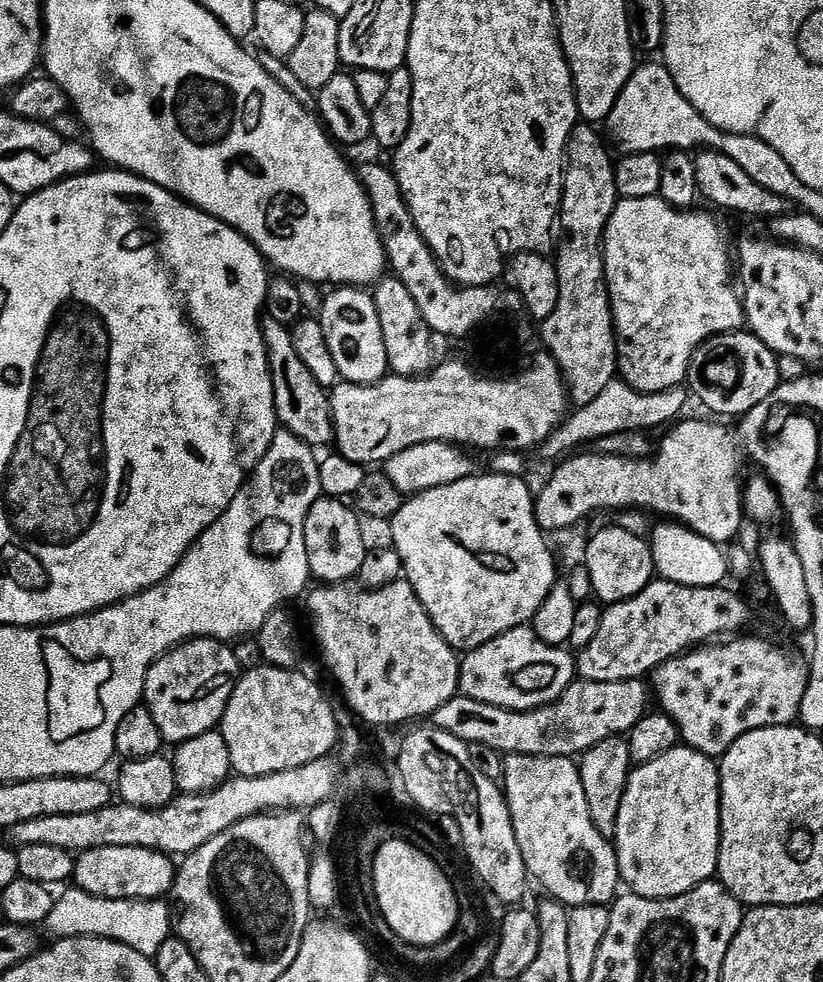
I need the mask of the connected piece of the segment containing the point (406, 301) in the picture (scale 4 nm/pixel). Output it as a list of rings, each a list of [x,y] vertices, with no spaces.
[[[388,274],[375,285],[374,299],[378,310],[378,322],[382,322],[382,338],[386,338],[386,354],[388,367],[398,376],[419,376],[431,373],[434,367],[432,360],[432,340],[434,333],[422,318],[422,310],[418,310],[418,302],[414,302],[410,290],[402,286],[395,275]]]

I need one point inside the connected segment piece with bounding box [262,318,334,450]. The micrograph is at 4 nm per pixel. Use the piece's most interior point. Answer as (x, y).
(303, 407)

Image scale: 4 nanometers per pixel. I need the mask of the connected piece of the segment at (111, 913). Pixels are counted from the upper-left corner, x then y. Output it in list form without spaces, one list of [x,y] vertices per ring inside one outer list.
[[[80,898],[84,900],[63,900],[57,899],[54,910],[46,922],[46,928],[53,932],[56,938],[71,938],[74,936],[97,936],[103,940],[116,940],[119,944],[128,944],[134,950],[138,950],[149,958],[155,958],[162,942],[173,935],[174,916],[164,905],[163,899],[159,900],[102,900],[99,898]]]

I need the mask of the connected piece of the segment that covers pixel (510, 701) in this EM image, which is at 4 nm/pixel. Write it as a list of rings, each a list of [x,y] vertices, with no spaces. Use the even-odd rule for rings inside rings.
[[[532,626],[515,628],[481,648],[475,648],[460,661],[460,692],[478,702],[532,712],[555,704],[567,688],[577,683],[578,660],[567,647],[548,645]]]

